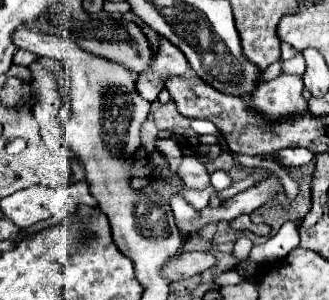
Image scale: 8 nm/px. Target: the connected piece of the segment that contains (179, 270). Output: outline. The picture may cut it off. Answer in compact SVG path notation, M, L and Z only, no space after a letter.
M182 252L172 260L172 266L164 270L170 280L180 280L180 278L192 278L216 264L216 256L210 252Z

